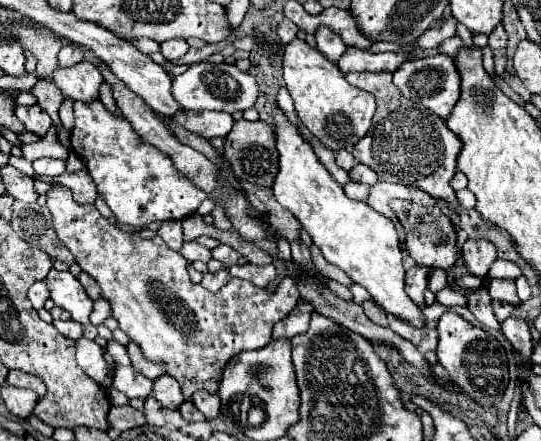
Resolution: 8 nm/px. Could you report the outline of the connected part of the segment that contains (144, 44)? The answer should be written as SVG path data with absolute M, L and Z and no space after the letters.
M138 38L138 40L130 40L140 52L144 54L154 54L154 52L160 52L160 44L154 42L154 40L148 40L148 38Z

